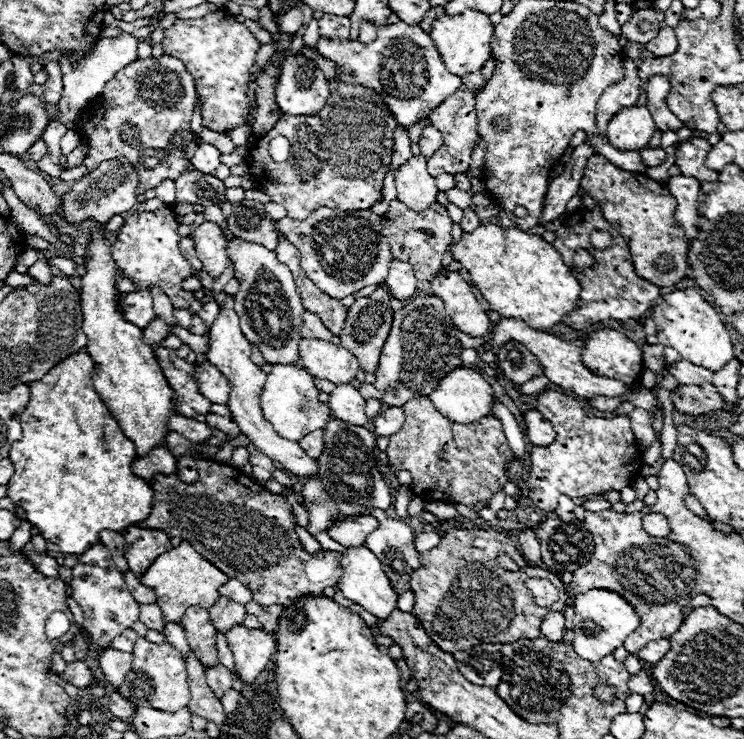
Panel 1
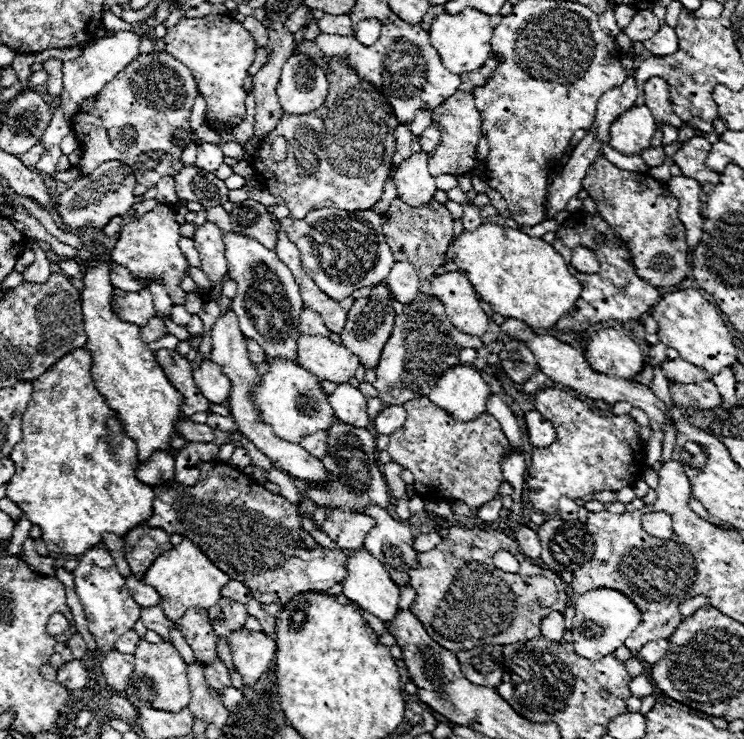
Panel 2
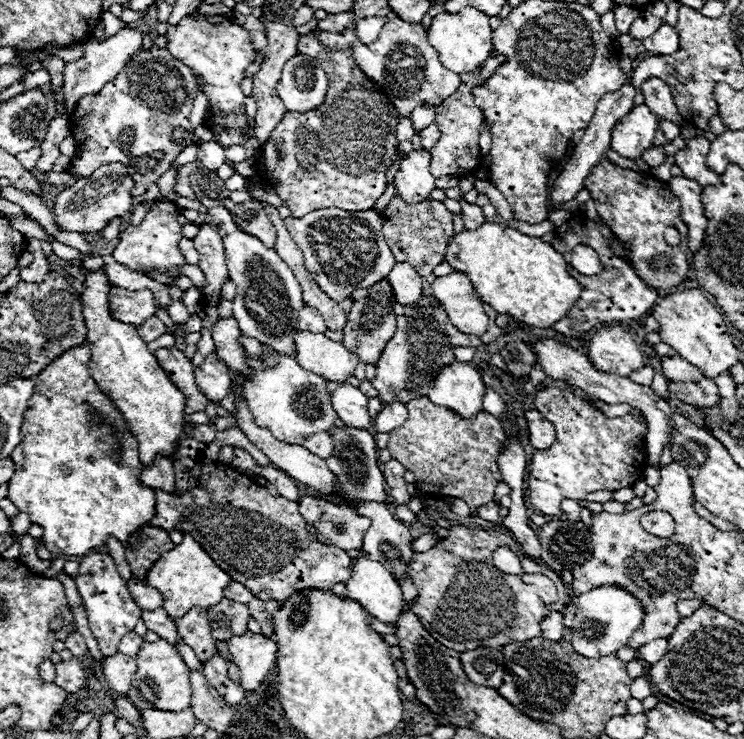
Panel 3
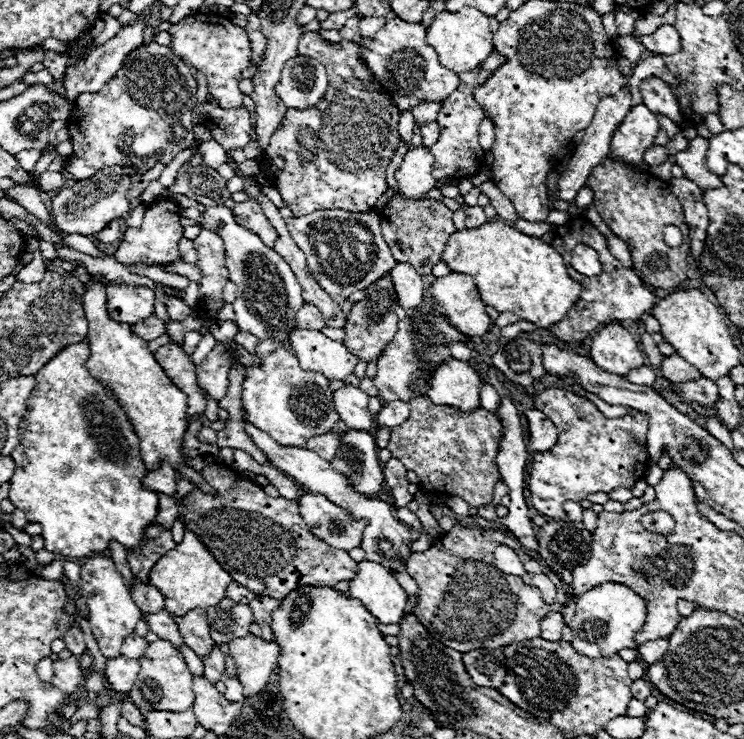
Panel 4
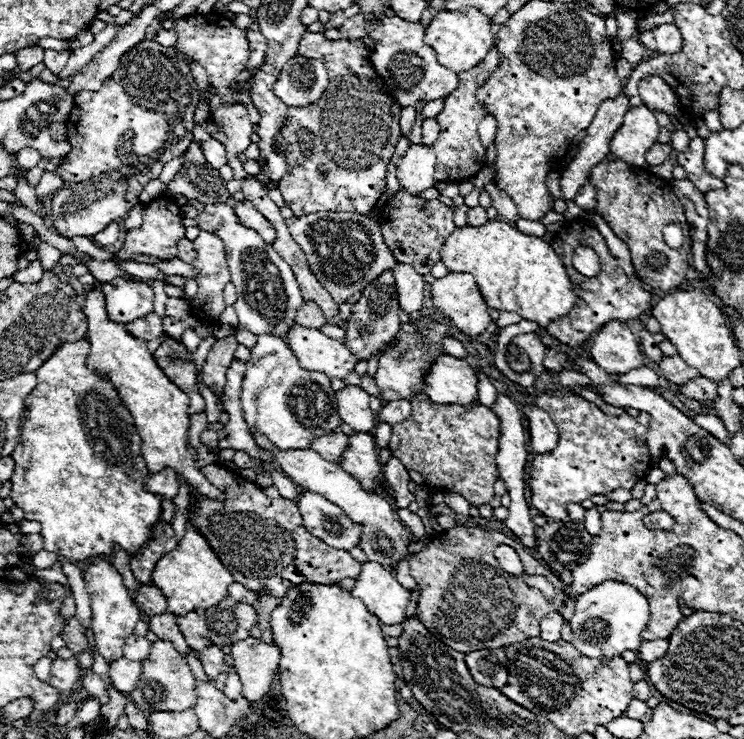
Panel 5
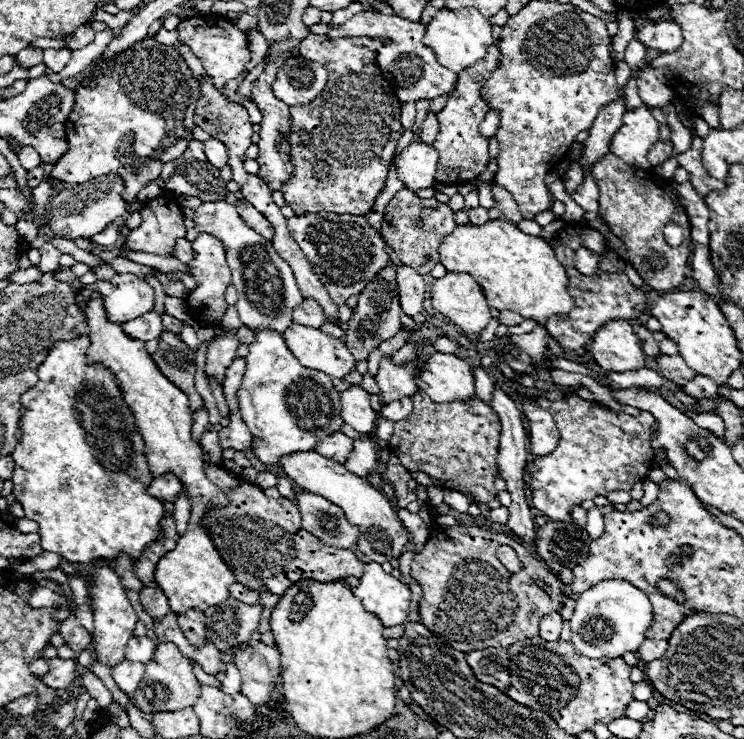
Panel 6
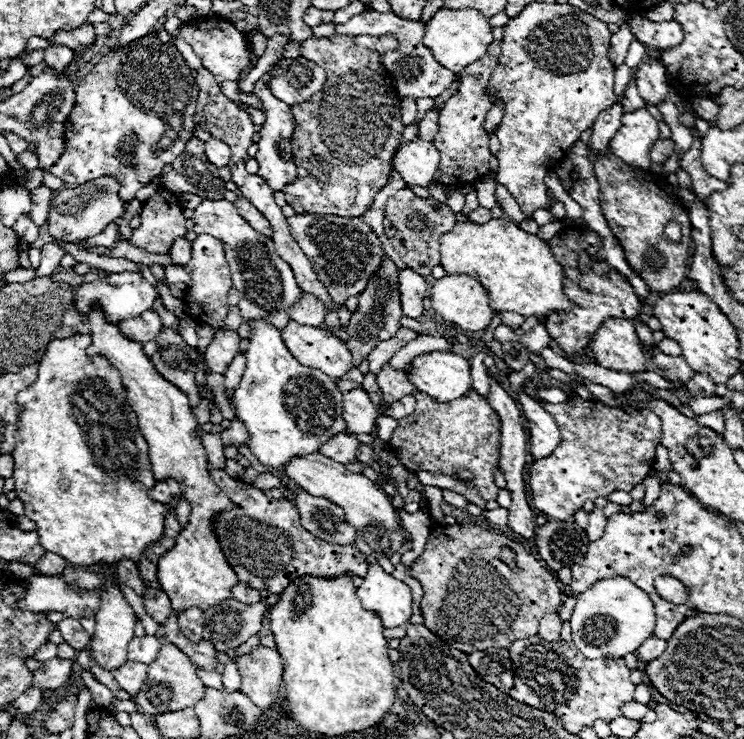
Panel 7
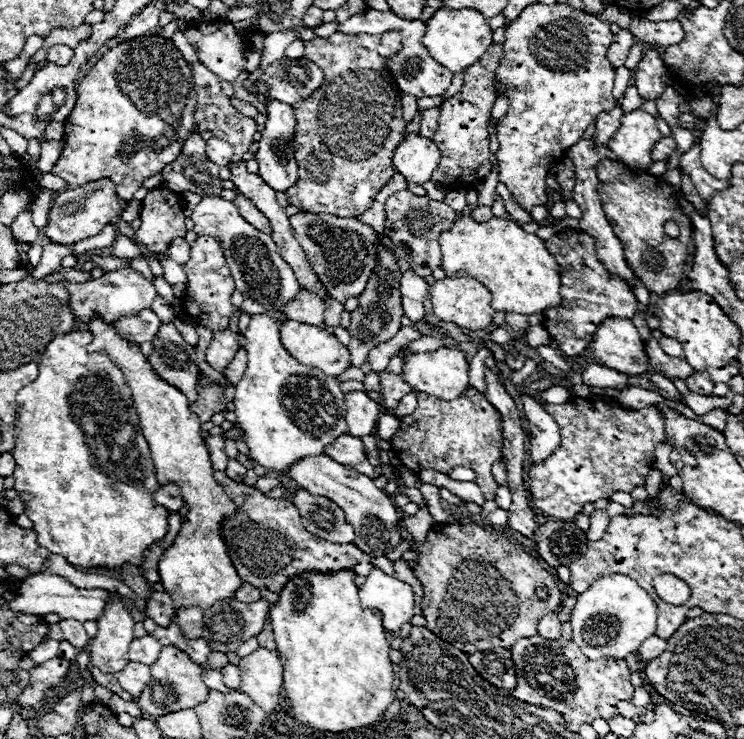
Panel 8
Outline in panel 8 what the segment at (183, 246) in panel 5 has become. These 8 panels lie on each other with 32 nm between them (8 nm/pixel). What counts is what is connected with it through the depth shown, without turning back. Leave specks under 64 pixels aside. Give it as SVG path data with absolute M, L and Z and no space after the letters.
M176 238L170 242L166 254L178 264L186 264L186 260L190 260L190 244L184 238Z

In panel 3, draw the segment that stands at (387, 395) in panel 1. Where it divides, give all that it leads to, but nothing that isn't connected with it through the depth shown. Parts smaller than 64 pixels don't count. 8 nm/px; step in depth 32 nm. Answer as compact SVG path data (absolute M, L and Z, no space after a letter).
M436 302L428 304L414 304L414 308L406 308L404 316L398 316L398 328L390 338L390 344L382 350L382 356L376 364L376 378L374 388L378 390L378 398L382 402L410 402L418 396L426 396L432 388L434 376L438 376L442 366L454 362L454 348L456 346L482 346L478 336L466 336L458 332L444 308Z

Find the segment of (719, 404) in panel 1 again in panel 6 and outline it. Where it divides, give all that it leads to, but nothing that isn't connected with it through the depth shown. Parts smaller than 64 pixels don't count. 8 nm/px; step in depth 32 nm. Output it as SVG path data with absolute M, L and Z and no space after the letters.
M698 374L696 378L692 378L690 382L686 382L682 386L682 392L696 400L712 400L712 398L718 398L718 384L710 378Z

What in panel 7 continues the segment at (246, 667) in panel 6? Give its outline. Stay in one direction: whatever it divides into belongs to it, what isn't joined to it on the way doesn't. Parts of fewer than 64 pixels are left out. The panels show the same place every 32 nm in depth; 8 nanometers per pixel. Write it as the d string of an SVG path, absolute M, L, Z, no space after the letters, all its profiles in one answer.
M258 644L252 652L236 656L236 666L242 676L240 692L254 700L260 708L270 708L282 684L280 654Z

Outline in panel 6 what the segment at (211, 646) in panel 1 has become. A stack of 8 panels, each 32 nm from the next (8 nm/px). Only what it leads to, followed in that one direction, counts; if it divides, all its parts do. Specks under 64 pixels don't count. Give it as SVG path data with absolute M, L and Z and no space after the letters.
M198 608L188 610L186 614L178 614L178 626L180 626L182 634L184 634L186 640L188 640L192 646L196 646L196 648L200 648L200 646L204 646L204 644L208 642L204 620L206 620L206 616L204 616L204 612L198 610Z

